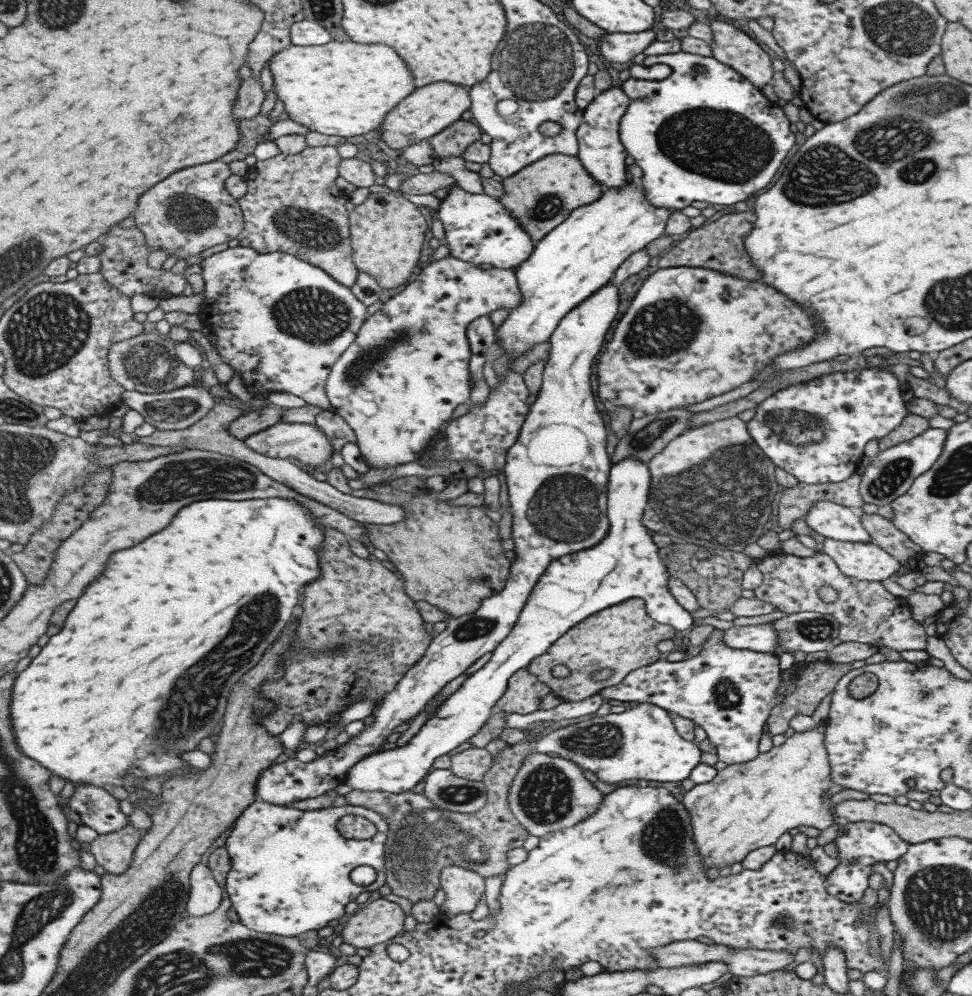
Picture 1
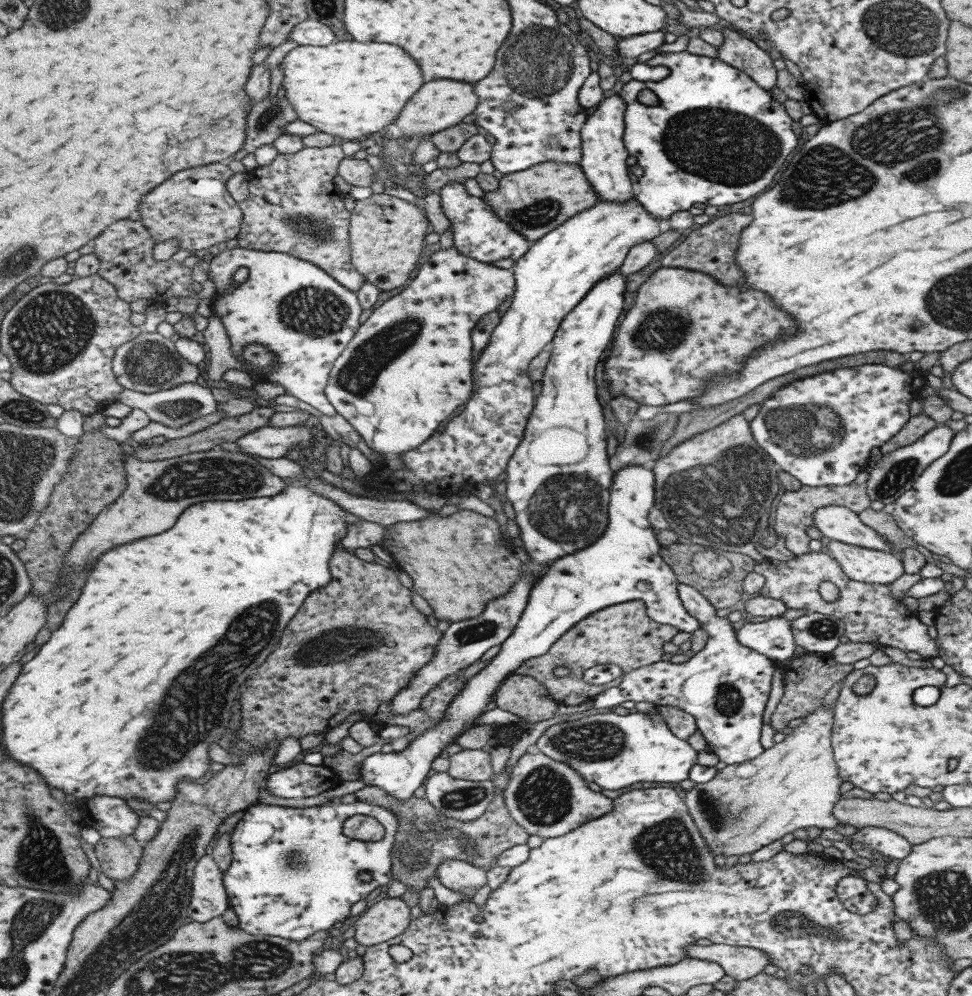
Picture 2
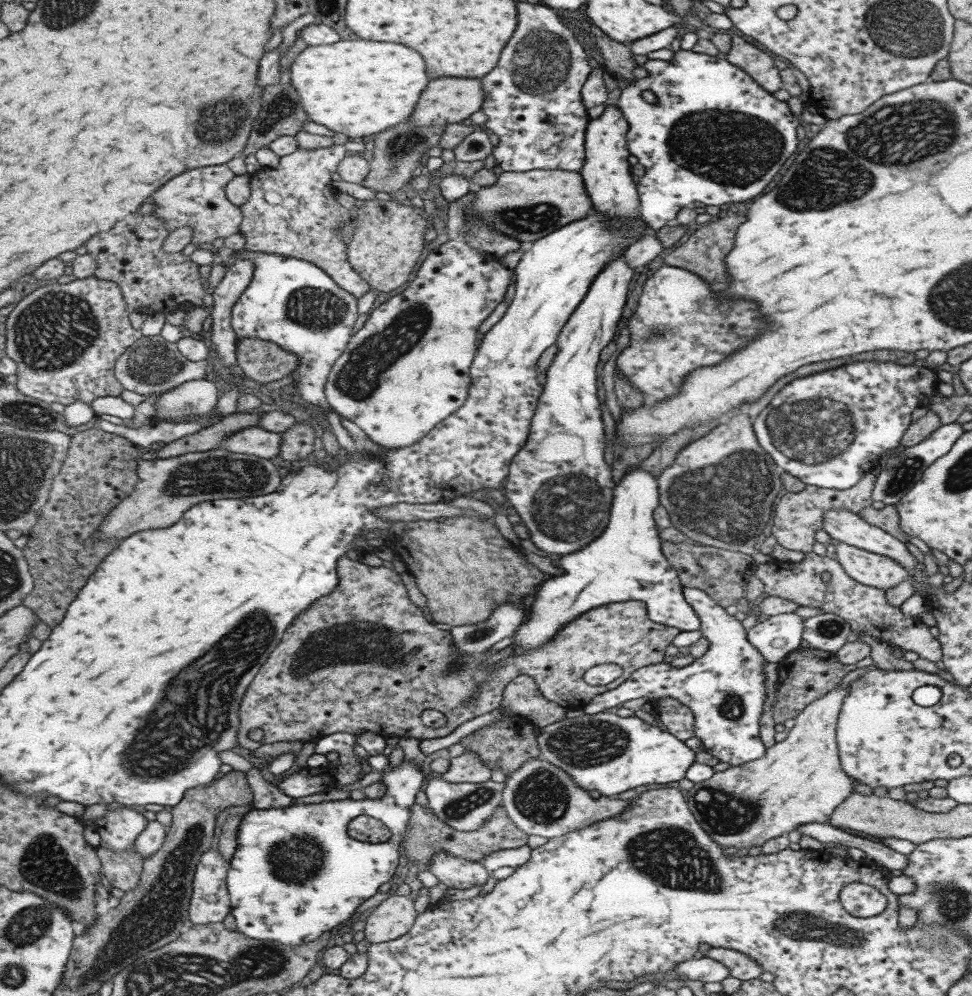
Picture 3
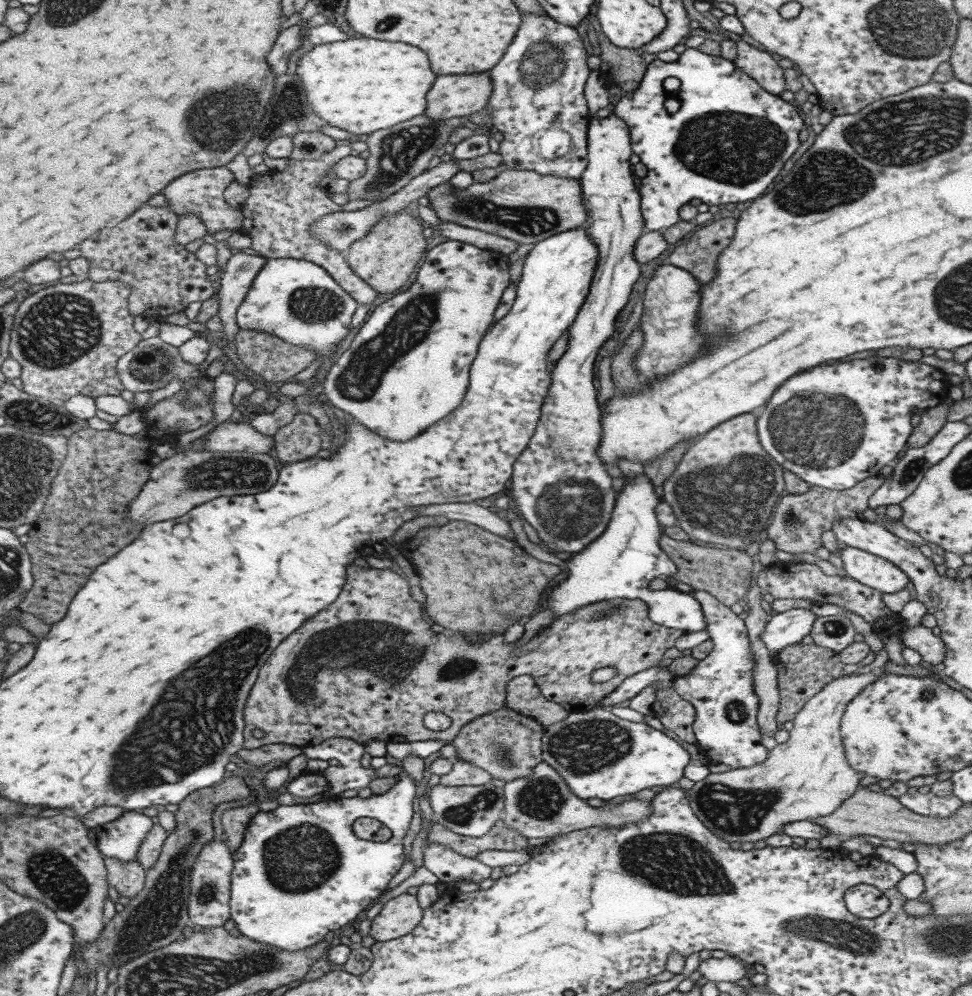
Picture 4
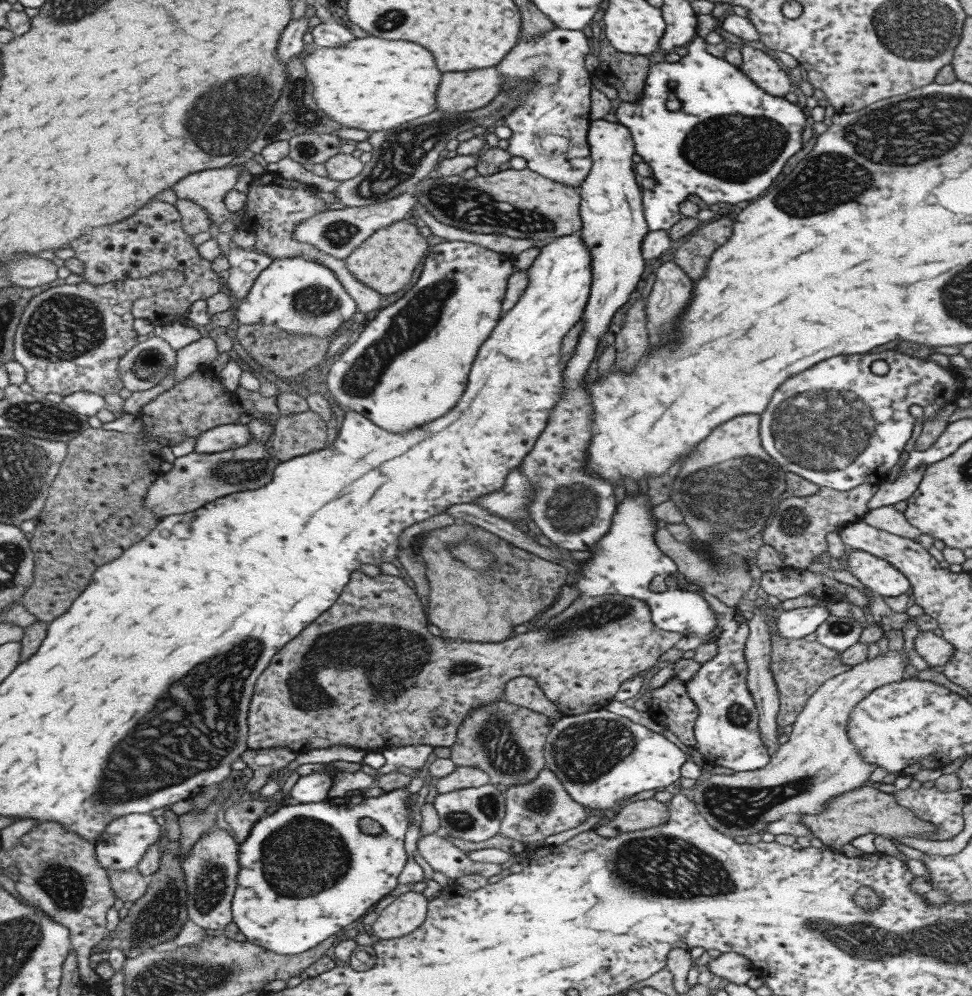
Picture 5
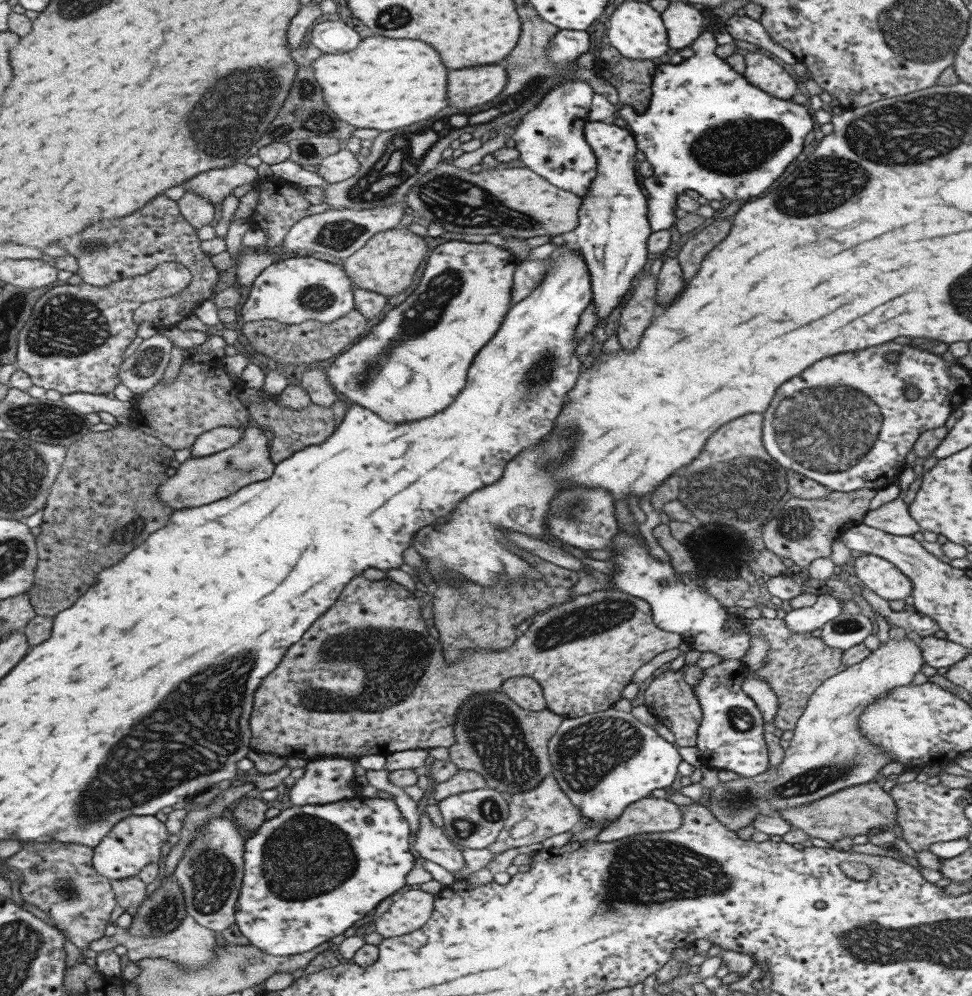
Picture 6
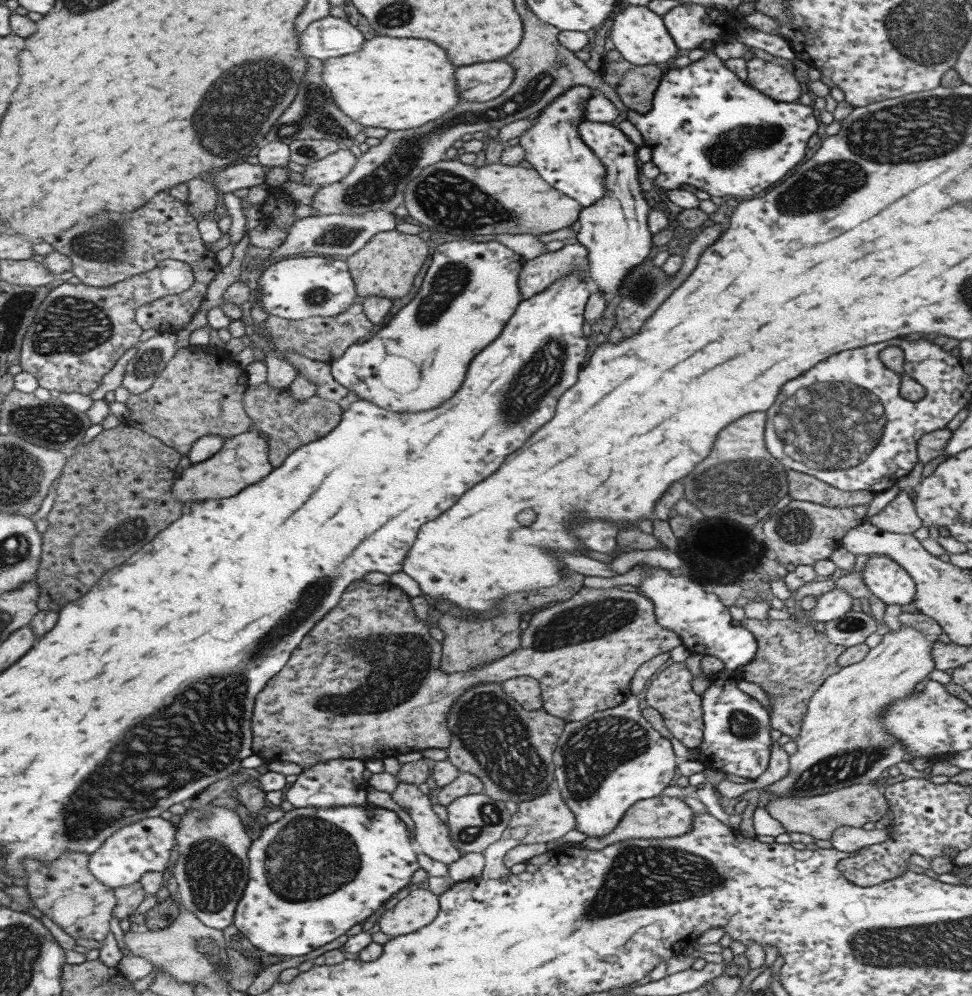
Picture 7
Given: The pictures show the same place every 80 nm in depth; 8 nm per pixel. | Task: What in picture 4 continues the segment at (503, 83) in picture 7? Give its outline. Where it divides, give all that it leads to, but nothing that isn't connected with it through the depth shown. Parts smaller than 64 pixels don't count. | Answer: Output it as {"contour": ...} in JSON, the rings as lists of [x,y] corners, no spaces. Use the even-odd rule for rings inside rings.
{"contour":[[[488,72],[437,76],[425,94],[423,115],[432,120],[467,117],[482,111],[491,95]]]}

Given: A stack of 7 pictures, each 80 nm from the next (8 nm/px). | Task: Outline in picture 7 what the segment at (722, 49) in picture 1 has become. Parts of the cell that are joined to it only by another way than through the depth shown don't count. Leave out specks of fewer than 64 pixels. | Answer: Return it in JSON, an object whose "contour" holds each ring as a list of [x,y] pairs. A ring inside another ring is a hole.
{"contour":[[[752,54],[746,58],[746,83],[754,90],[777,102],[798,100],[801,87],[786,68],[773,61],[765,61]]]}

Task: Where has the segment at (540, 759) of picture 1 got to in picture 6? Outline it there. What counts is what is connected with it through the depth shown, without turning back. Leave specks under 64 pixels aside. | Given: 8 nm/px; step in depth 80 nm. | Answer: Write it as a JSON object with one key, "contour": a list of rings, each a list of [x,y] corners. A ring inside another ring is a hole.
{"contour":[[[549,776],[549,778],[543,778],[533,790],[519,792],[519,794],[513,794],[513,796],[509,798],[508,815],[504,820],[502,830],[496,840],[486,848],[494,854],[495,858],[495,856],[502,853],[504,850],[541,843],[546,838],[550,838],[553,835],[571,831],[578,825],[579,818],[579,810],[577,810],[577,808],[569,802],[567,796],[561,792],[559,786],[557,786],[557,782],[555,782],[552,776]],[[645,797],[629,804],[621,816],[603,827],[595,842],[613,842],[629,836],[673,832],[681,826],[679,806],[666,799]]]}

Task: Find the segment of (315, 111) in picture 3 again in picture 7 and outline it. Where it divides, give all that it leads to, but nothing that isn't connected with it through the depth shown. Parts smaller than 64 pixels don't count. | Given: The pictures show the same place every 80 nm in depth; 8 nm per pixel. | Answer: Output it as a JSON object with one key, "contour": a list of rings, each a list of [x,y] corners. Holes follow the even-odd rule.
{"contour":[[[374,36],[363,41],[359,52],[327,58],[321,82],[329,88],[335,106],[353,122],[398,131],[435,120],[457,104],[453,70],[445,52],[427,40]]]}

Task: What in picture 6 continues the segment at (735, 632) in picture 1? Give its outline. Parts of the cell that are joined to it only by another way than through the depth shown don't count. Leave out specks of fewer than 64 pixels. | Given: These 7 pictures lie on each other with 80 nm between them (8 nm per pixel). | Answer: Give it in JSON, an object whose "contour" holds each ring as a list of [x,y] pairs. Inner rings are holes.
{"contour":[[[823,593],[808,607],[791,609],[782,616],[784,625],[795,634],[811,632],[823,626],[828,620],[835,618],[841,612],[843,600]]]}

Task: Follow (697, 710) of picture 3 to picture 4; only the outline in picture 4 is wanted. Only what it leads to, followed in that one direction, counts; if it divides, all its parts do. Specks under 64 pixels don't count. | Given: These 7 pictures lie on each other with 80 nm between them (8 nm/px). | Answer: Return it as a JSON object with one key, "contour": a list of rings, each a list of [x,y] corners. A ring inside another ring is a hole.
{"contour":[[[694,589],[690,593],[699,604],[705,619],[704,631],[708,634],[712,649],[709,654],[682,675],[673,674],[665,667],[657,665],[624,678],[617,688],[603,697],[599,707],[619,704],[633,698],[645,686],[672,688],[683,700],[694,708],[695,745],[709,763],[727,764],[731,769],[747,768],[765,760],[767,749],[760,743],[756,723],[758,698],[753,690],[753,653],[744,621],[735,615],[728,606],[721,604],[707,592]]]}

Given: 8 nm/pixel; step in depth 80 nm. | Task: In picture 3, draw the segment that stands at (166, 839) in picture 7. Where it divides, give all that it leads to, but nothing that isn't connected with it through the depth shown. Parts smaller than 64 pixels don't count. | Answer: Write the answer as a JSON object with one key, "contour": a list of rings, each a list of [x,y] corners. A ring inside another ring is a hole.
{"contour":[[[119,802],[107,805],[107,809],[107,814],[94,822],[98,826],[97,832],[102,843],[114,851],[135,849],[137,838],[141,836],[147,819],[133,808],[123,806]]]}

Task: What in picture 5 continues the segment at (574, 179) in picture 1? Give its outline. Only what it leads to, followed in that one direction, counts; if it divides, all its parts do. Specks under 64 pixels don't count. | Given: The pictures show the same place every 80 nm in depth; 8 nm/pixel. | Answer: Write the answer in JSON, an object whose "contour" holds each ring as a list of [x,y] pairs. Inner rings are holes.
{"contour":[[[505,169],[491,175],[465,180],[460,174],[425,178],[415,184],[416,202],[433,216],[437,222],[448,224],[453,228],[478,232],[479,234],[498,234],[511,238],[527,238],[527,240],[552,240],[571,233],[577,233],[582,222],[579,214],[580,196],[572,186],[561,185],[550,181],[529,169]]]}

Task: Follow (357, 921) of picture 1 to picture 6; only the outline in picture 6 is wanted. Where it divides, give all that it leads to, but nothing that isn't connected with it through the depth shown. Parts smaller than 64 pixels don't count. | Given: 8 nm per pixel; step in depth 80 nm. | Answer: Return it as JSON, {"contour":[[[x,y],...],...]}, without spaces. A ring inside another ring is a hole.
{"contour":[[[414,887],[402,890],[399,900],[394,900],[379,918],[373,921],[374,931],[382,938],[400,937],[420,929],[433,912],[433,895]]]}

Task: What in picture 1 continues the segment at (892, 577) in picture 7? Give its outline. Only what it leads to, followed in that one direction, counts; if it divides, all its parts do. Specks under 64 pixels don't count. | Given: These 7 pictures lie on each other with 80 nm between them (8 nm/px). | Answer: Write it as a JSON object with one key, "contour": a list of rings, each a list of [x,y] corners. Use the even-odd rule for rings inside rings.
{"contour":[[[824,538],[820,552],[833,560],[841,574],[858,581],[885,580],[901,569],[899,561],[873,543],[846,543]]]}

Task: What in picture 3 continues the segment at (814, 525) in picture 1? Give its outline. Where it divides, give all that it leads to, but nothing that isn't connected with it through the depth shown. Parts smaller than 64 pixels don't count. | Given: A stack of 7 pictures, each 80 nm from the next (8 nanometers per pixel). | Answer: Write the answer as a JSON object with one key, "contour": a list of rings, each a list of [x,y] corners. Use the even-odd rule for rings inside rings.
{"contour":[[[826,510],[822,514],[822,529],[831,537],[833,540],[854,546],[855,548],[866,550],[870,553],[880,554],[890,559],[895,559],[897,564],[901,568],[907,570],[909,576],[912,576],[913,582],[918,583],[924,581],[928,576],[924,574],[924,566],[915,561],[911,554],[907,551],[904,543],[897,540],[895,536],[883,532],[876,526],[867,524],[864,520],[858,517],[858,513],[852,513],[848,510]]]}

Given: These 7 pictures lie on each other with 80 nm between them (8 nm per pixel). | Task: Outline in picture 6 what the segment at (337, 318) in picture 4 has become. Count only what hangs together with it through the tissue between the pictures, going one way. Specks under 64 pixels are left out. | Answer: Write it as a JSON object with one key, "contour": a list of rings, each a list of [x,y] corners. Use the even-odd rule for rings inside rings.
{"contour":[[[310,256],[279,258],[254,278],[239,314],[245,322],[267,320],[299,325],[313,320],[327,325],[355,310],[350,284],[350,278],[339,264]]]}

